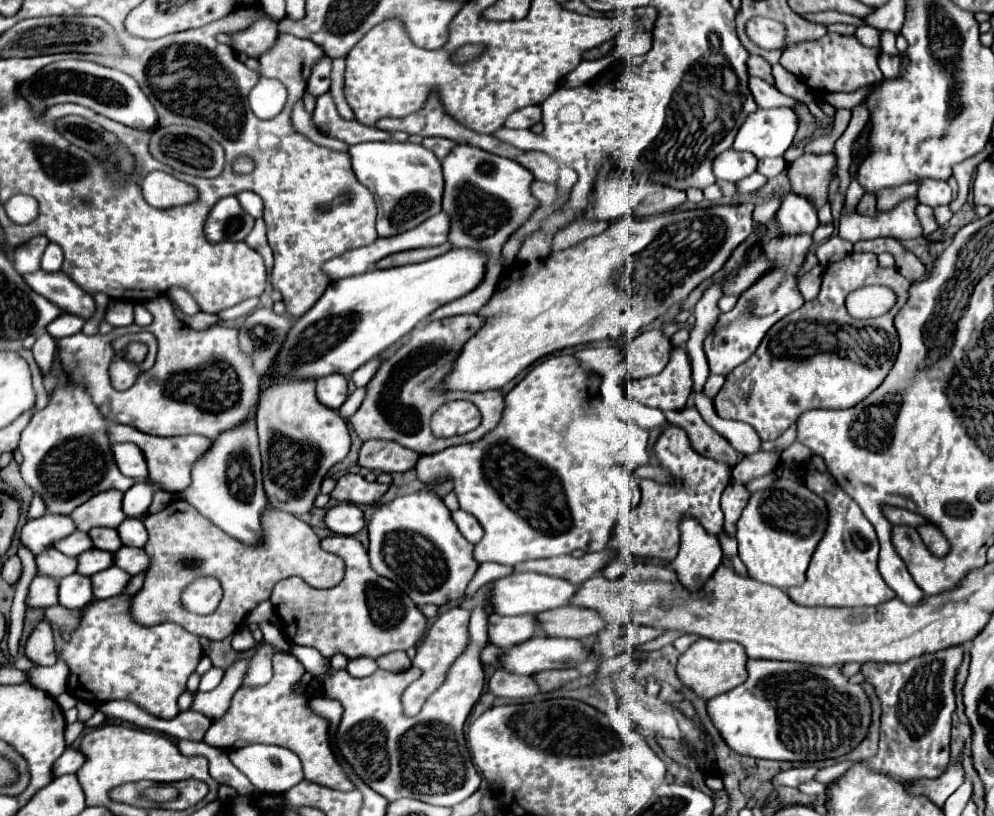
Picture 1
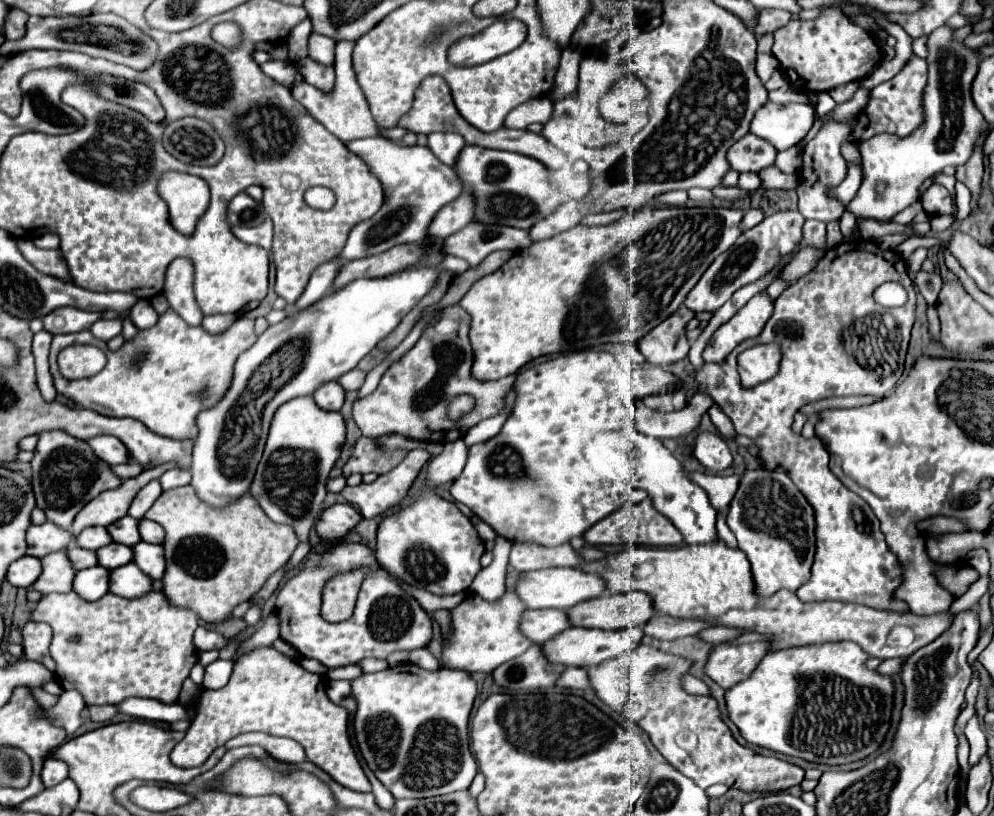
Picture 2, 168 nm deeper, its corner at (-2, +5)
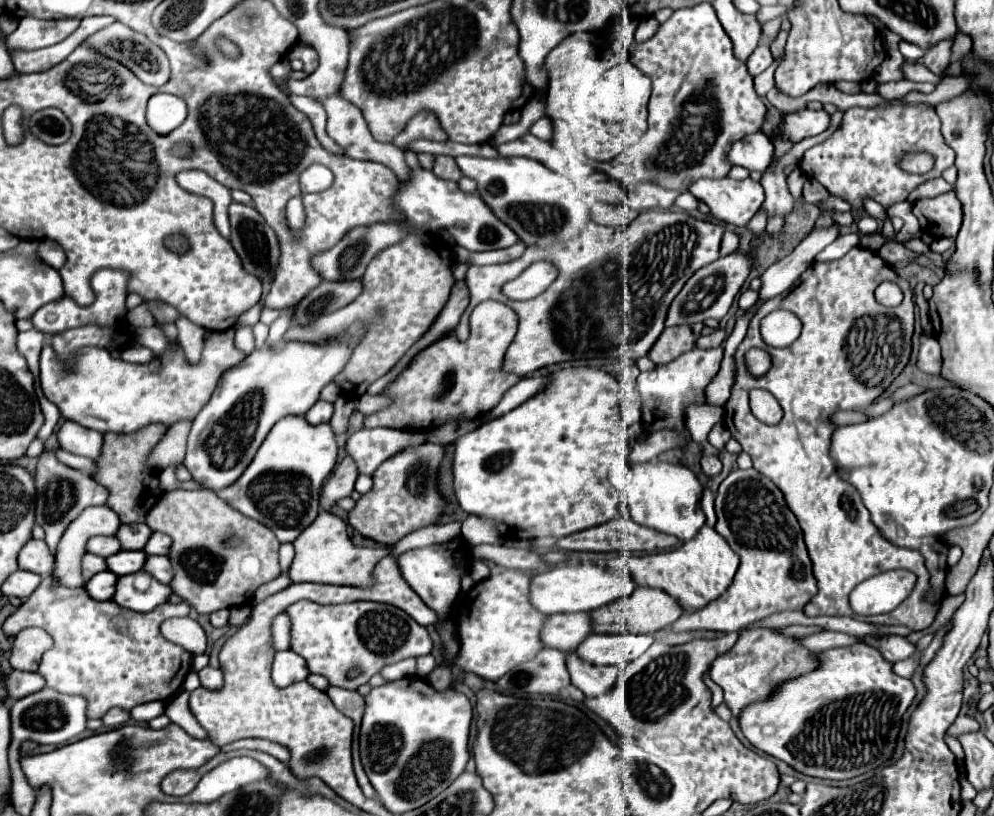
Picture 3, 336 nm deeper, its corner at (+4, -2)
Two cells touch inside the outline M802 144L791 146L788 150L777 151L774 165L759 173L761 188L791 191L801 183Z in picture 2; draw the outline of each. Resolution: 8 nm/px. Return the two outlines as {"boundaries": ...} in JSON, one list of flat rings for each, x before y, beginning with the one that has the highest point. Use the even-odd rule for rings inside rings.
{"boundaries":[[[802,144,791,146,788,150,777,151,774,165,780,169,780,171,791,174,800,174,801,171,801,153,803,152]],[[775,165,765,168,765,170,759,173,759,176,762,181,761,188,765,189,783,189,785,191,797,191,801,183,800,174,784,173,780,171,780,169]]]}

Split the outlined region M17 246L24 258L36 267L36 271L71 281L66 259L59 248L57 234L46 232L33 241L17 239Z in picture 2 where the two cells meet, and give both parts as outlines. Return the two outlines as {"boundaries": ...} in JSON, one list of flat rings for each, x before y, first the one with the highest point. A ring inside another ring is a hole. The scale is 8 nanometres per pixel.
{"boundaries":[[[46,232,33,240,36,247,43,249,55,249,59,247,59,236,57,234]],[[17,239,17,246,24,258,36,267,36,271,71,281,66,259,59,247,55,249,39,248,29,239]]]}

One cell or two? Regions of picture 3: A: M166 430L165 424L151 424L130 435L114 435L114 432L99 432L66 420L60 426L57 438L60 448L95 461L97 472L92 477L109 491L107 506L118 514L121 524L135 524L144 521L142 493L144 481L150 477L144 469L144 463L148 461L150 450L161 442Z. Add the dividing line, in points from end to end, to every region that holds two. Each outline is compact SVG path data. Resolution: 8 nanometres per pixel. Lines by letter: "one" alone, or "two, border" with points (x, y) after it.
A: two, border (103, 432), (101, 453), (95, 462)

